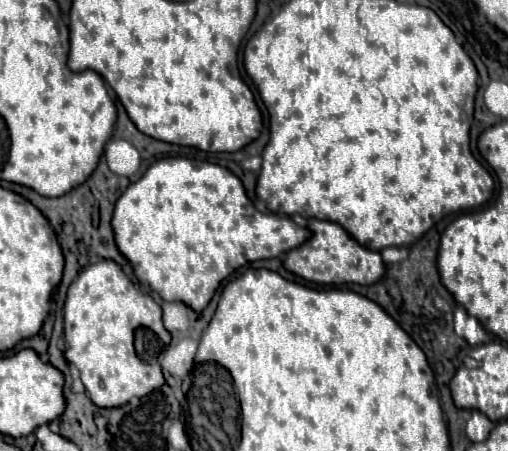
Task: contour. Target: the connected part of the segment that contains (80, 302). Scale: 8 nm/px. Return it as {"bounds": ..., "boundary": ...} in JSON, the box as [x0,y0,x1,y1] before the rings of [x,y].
{"bounds":[65,260,171,408],"boundary":[[[97,260],[79,272],[71,282],[67,292],[65,314],[65,338],[67,350],[65,358],[81,370],[81,380],[89,398],[101,408],[113,408],[127,404],[133,396],[145,396],[155,388],[163,386],[163,374],[159,366],[159,354],[169,346],[171,334],[163,326],[161,306],[151,294],[143,294],[123,272],[123,268],[113,260]]]}

